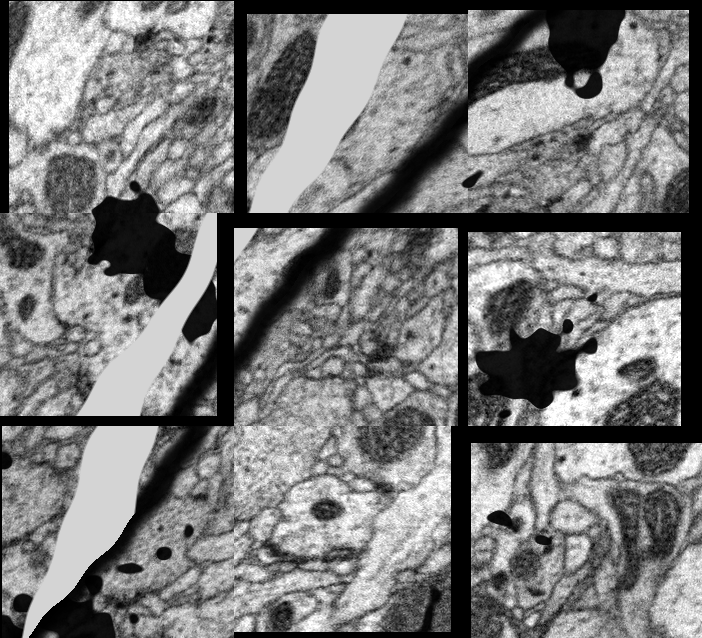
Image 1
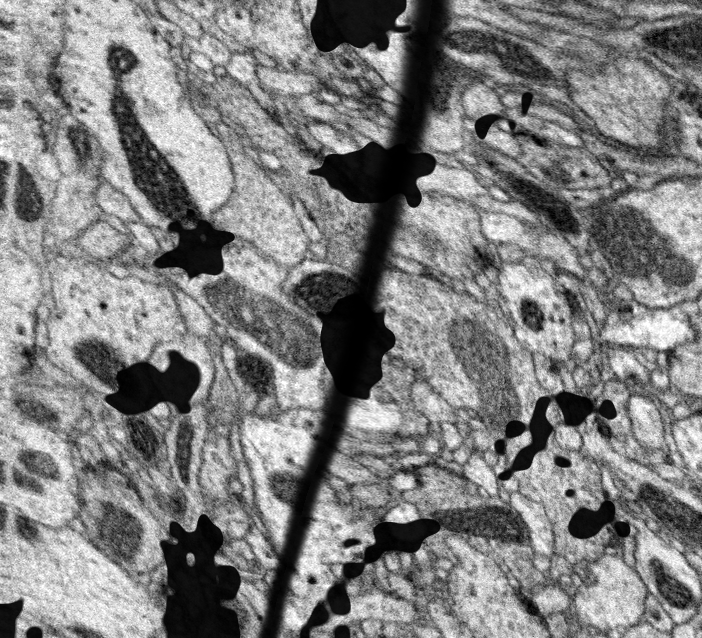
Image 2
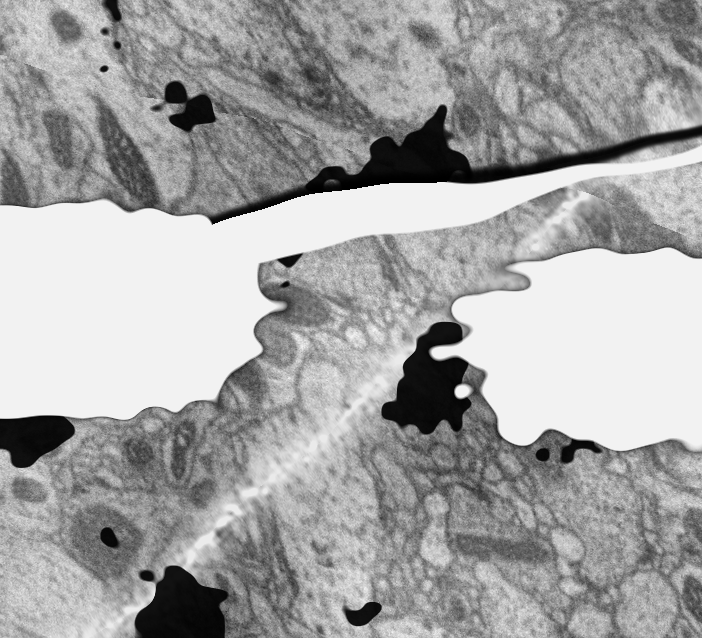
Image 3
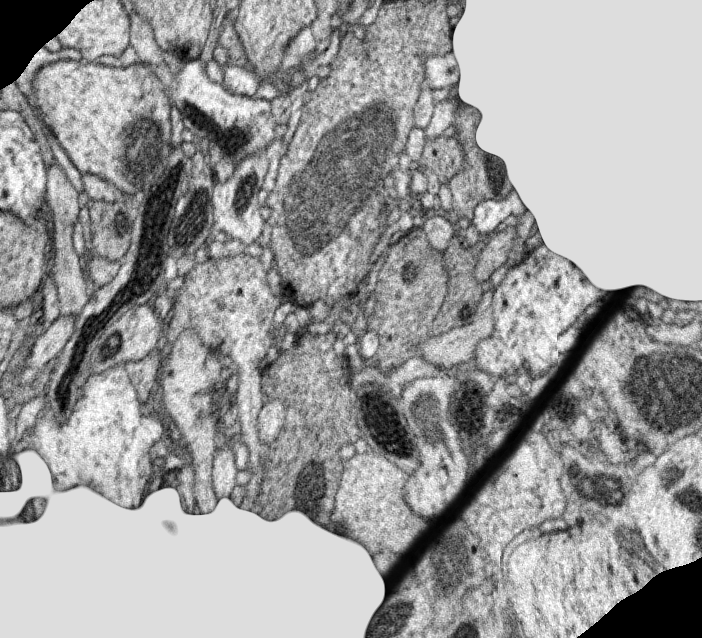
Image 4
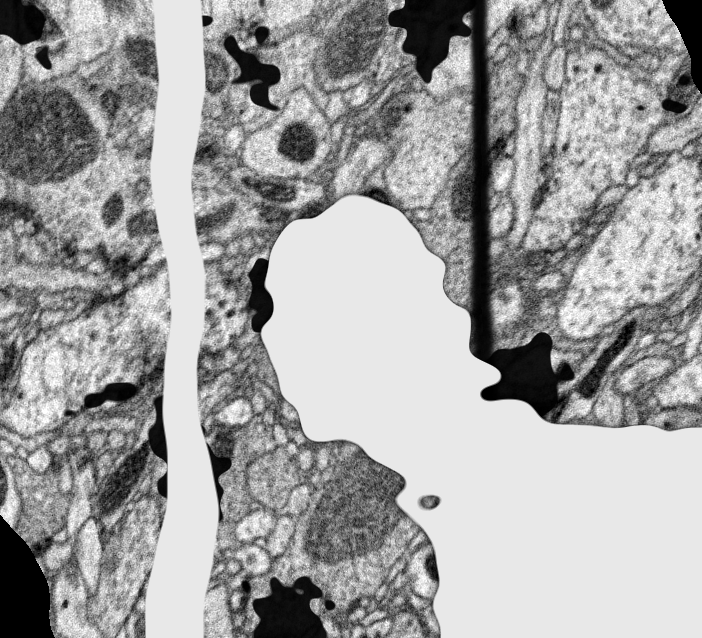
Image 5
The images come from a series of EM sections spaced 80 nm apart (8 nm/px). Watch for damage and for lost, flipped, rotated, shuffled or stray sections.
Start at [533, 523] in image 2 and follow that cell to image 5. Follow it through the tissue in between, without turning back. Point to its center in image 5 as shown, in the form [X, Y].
[255, 561]

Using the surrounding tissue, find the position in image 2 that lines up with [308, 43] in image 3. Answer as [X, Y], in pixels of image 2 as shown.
[353, 52]

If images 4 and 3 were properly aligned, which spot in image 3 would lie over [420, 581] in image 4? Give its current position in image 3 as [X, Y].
[77, 195]

